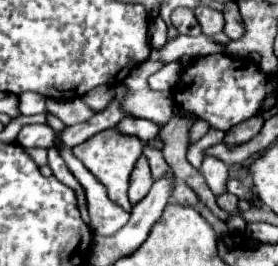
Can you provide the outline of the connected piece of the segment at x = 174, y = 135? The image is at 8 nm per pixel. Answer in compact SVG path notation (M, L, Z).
M180 113L176 115L170 123L166 123L160 131L160 137L164 141L164 159L168 163L168 167L174 171L174 175L182 181L186 181L186 185L190 189L196 191L196 195L200 197L200 201L204 205L208 205L210 210L222 221L227 221L230 215L222 211L216 205L216 197L208 191L204 177L200 175L198 169L194 169L188 161L186 161L186 147L188 147L188 129L194 123L194 115L188 113Z

